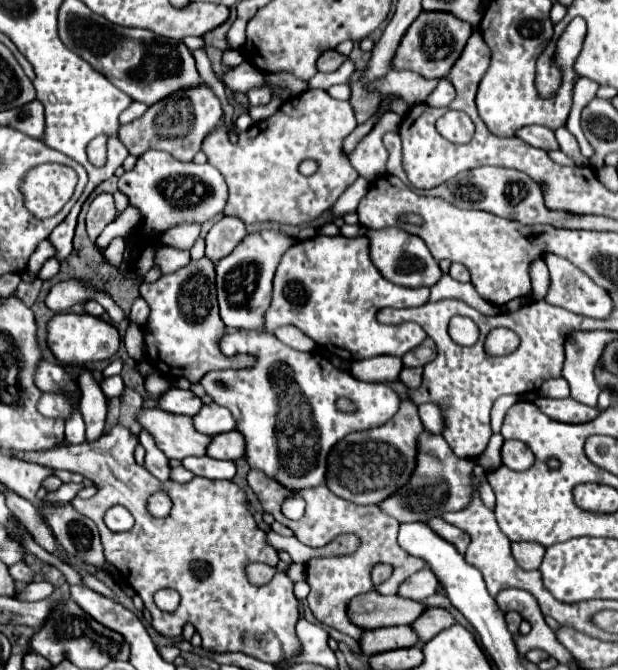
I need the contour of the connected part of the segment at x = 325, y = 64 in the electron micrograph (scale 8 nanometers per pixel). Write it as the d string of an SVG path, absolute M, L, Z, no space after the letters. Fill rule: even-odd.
M327 50L327 52L323 52L323 54L319 56L319 60L317 60L317 70L319 70L319 72L333 72L333 70L337 70L337 68L341 66L343 60L345 60L345 56L337 54L335 50Z

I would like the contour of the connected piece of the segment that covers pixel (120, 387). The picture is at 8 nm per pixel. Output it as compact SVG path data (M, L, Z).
M120 375L105 378L100 384L101 390L108 398L114 398L121 395L124 391L124 382Z

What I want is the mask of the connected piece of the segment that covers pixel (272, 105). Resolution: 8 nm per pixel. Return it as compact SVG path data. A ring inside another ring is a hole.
M273 96L273 100L267 104L267 106L259 106L259 108L251 108L251 112L249 112L249 116L253 118L253 122L259 122L259 120L265 120L265 118L269 118L277 108L281 106L281 102L279 102L279 98L275 98Z

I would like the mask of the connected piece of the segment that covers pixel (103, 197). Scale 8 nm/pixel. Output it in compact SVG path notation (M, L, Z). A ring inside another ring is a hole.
M97 194L95 200L91 202L89 206L89 212L87 212L87 232L89 232L89 238L95 240L103 228L113 222L117 216L117 208L115 208L115 200L113 200L113 194Z

